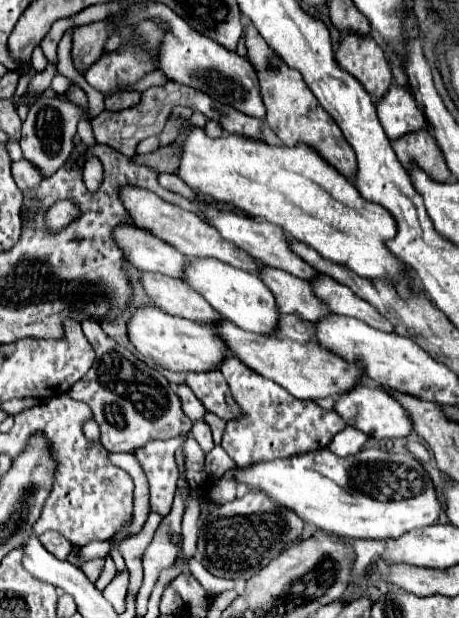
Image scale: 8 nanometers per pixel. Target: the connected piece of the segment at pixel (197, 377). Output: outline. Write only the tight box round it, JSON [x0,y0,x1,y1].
[186,369,240,421]

